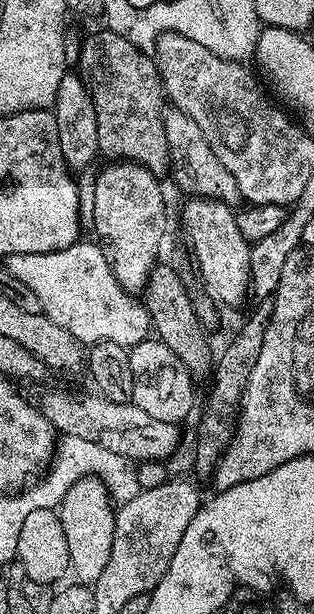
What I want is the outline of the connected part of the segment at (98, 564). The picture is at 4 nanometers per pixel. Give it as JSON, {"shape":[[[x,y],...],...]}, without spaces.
{"shape":[[[95,477],[76,481],[60,502],[57,513],[66,537],[70,568],[73,575],[77,576],[75,579],[83,585],[95,584],[110,560],[116,523],[115,511],[108,489],[100,478]]]}

